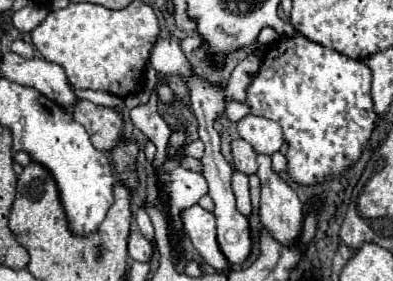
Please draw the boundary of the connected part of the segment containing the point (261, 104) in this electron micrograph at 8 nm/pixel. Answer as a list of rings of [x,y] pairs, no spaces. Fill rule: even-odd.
[[[299,32],[281,38],[263,54],[245,102],[253,114],[275,120],[283,128],[289,144],[287,174],[299,186],[333,180],[357,164],[377,120],[371,100],[371,70],[365,62],[315,44]]]

